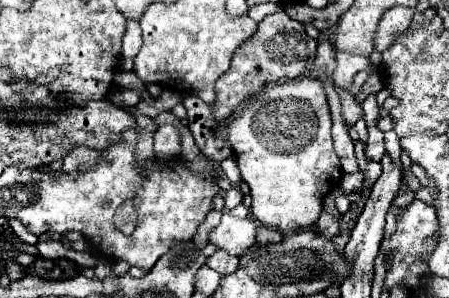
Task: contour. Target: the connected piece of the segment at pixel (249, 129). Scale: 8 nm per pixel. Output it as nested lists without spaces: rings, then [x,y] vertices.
[[[303,77],[263,87],[259,95],[245,101],[245,105],[233,115],[227,131],[227,143],[237,157],[243,181],[251,189],[251,213],[257,221],[281,229],[281,233],[295,233],[317,223],[325,195],[337,189],[337,181],[343,177],[341,163],[331,141],[331,125],[333,121],[327,97],[323,95],[323,83],[305,81]]]

